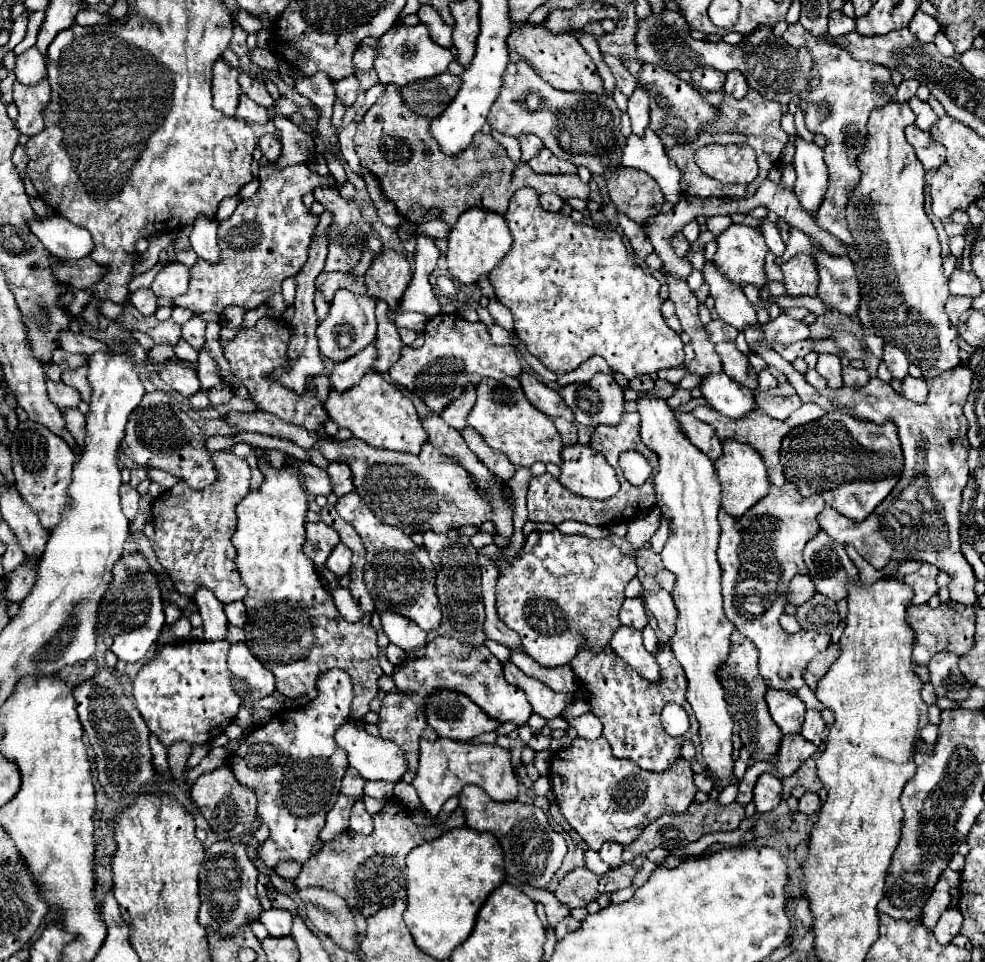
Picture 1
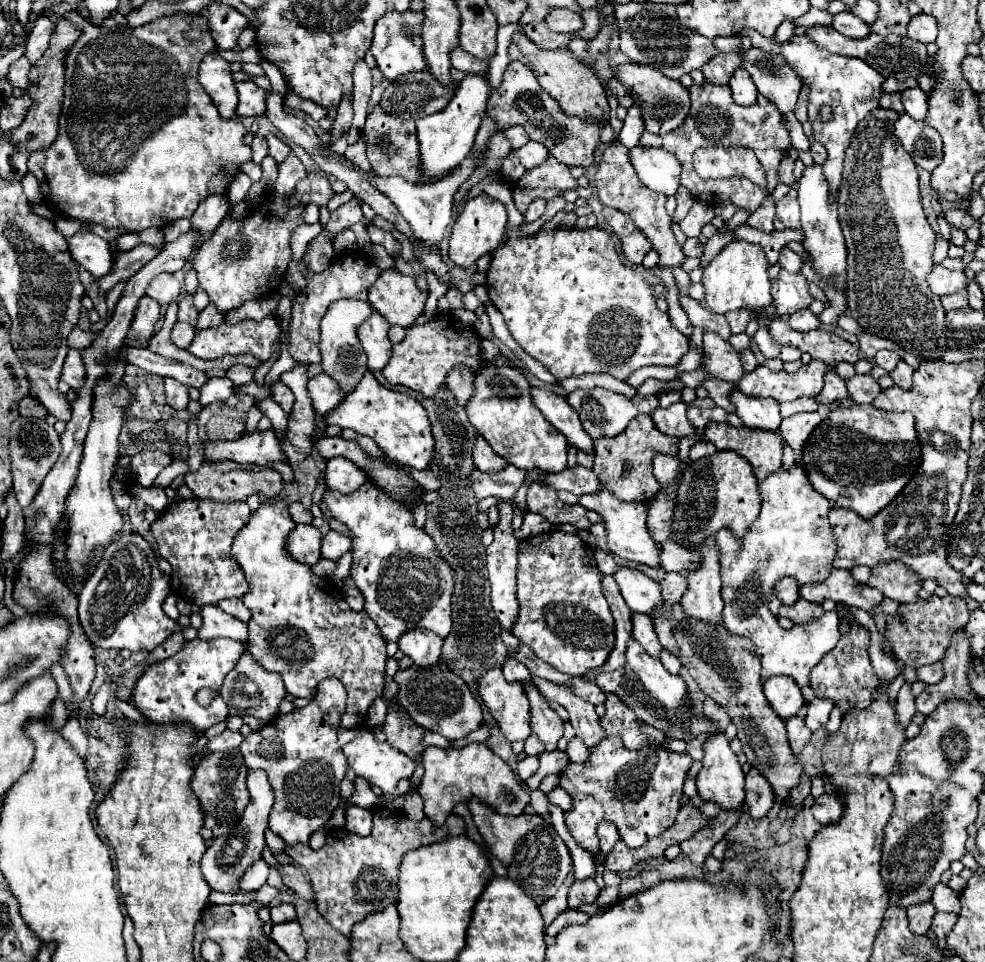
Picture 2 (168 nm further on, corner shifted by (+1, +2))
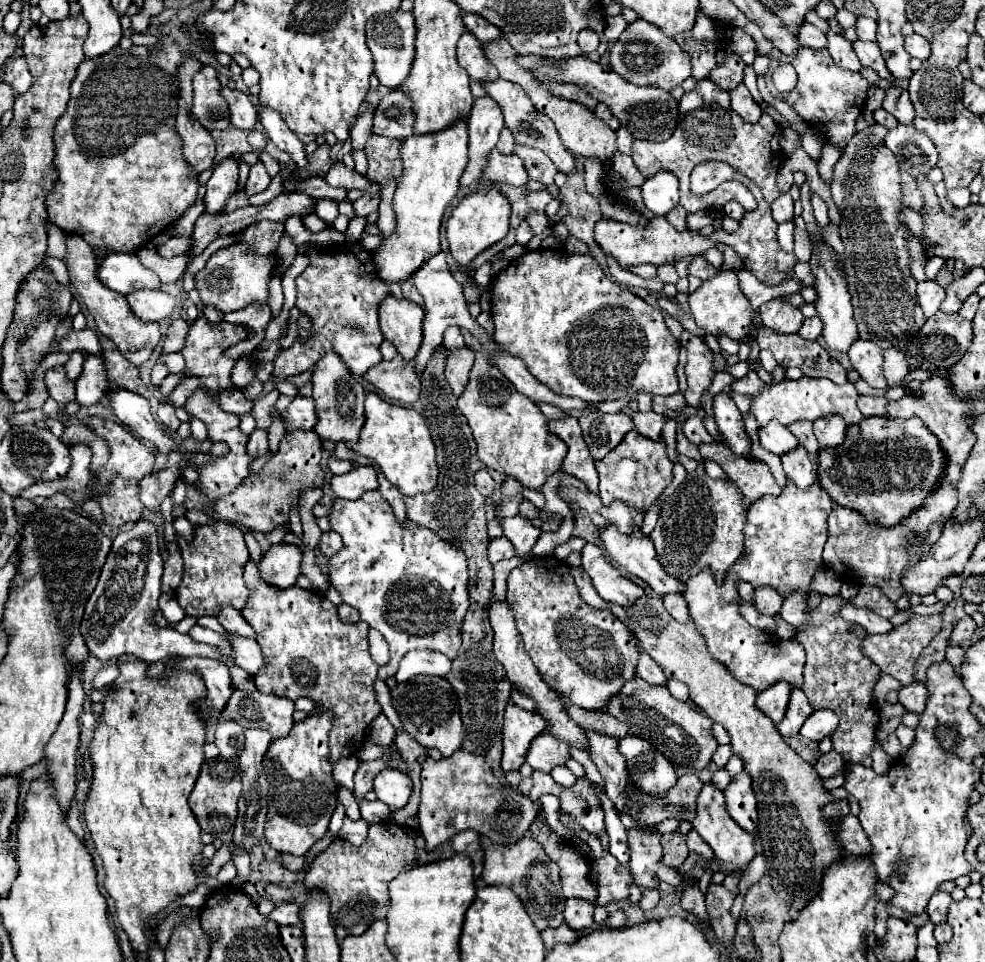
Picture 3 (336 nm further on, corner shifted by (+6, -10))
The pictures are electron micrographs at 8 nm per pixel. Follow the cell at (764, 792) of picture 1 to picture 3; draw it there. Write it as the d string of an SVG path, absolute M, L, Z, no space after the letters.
M747 772L737 774L723 794L729 816L743 830L753 834L757 830L757 800L751 788L751 776Z

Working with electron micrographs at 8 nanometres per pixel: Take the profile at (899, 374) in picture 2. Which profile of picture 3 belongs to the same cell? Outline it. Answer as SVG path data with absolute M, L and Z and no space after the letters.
M887 348L883 350L883 374L887 378L887 384L889 386L897 386L905 374L909 372L909 364L907 364L907 358L901 350L897 348Z

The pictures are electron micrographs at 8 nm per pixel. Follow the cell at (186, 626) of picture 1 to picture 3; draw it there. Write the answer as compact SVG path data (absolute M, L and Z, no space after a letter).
M161 594L161 598L159 598L159 610L163 612L163 616L167 618L167 622L169 624L177 624L177 622L181 622L183 618L185 618L185 612L183 612L183 608L179 606L179 602L175 600L175 596L173 594Z

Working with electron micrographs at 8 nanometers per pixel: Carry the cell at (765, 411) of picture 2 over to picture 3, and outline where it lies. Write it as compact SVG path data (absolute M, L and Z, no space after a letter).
M767 424L767 428L759 428L759 442L765 450L777 456L799 446L799 440L787 428L779 428L779 424Z

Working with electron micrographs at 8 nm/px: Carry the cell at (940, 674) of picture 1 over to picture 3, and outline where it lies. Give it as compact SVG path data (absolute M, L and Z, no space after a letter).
M911 684L911 686L903 686L899 690L899 704L913 714L921 714L925 710L925 698L927 698L927 690L923 690L923 684Z

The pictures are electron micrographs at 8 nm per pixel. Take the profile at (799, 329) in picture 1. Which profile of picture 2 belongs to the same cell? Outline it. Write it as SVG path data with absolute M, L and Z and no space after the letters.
M798 310L798 312L790 314L786 318L786 324L798 332L810 332L810 330L816 330L820 326L818 316L814 316L810 310Z

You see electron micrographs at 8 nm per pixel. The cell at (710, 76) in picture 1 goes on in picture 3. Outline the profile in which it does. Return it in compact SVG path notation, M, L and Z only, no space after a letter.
M731 54L727 56L709 76L709 80L713 80L719 88L723 90L731 90L735 86L739 86L743 82L743 72L745 72L745 62L741 60L741 56Z

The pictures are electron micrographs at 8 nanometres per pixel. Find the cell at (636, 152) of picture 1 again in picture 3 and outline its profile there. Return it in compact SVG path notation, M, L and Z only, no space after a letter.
M657 172L643 184L641 196L655 216L667 216L667 212L679 204L679 182L671 172Z

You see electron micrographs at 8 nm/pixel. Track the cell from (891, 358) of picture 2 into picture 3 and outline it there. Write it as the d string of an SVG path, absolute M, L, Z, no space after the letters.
M859 339L851 346L847 356L851 360L851 366L859 372L859 376L871 388L879 388L879 390L887 388L887 382L885 382L885 376L883 376L883 370L881 370L883 350L877 344Z

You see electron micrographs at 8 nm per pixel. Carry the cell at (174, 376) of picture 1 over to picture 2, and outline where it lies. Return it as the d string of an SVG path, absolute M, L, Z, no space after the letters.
M164 378L164 392L166 392L166 398L168 398L168 404L176 410L184 410L190 402L190 388L180 384L178 380L174 378Z

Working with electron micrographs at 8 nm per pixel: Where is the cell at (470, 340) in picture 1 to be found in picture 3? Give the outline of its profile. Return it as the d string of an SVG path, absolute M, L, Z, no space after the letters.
M399 354L393 360L383 360L371 366L363 378L391 400L411 404L419 398L421 382L415 374L415 362L405 364Z

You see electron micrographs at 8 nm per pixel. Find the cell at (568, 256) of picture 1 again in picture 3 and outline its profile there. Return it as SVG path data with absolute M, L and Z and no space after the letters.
M547 250L547 254L523 254L493 278L491 304L495 340L499 340L507 352L519 356L527 370L553 392L577 396L587 402L619 400L635 392L651 396L671 396L679 392L675 374L679 342L667 330L663 312L637 298L631 290L625 290L625 286L611 282L591 256L557 250Z

